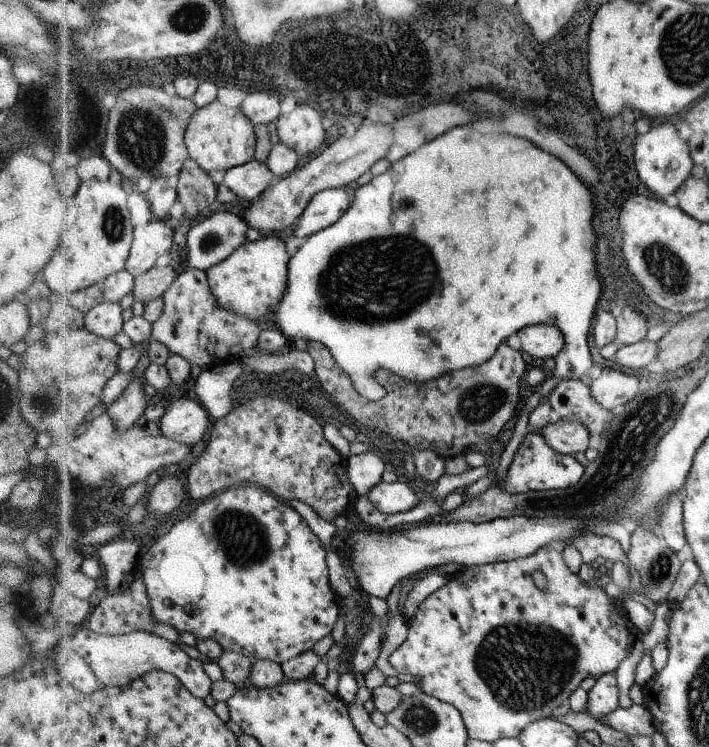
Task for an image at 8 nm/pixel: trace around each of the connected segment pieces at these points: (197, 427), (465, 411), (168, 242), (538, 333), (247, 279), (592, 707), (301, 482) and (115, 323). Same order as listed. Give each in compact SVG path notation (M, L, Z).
M182 397L170 402L159 420L162 435L194 447L202 442L212 427L211 412L200 402Z
M308 341L307 351L314 359L313 372L316 373L318 386L354 420L368 428L378 428L395 442L406 442L410 448L435 451L444 460L462 454L476 442L490 443L500 434L504 424L514 416L520 376L526 372L522 354L505 343L496 350L495 357L484 362L484 365L448 372L434 378L436 382L410 384L388 370L376 370L374 377L387 392L384 398L371 402L356 392L350 374L340 370L336 358L326 346Z
M152 220L135 230L135 242L127 270L138 278L156 268L158 260L174 249L174 228L165 220Z
M545 323L521 329L518 338L522 352L535 359L558 358L562 352L560 348L566 344L565 338L562 338L562 331L552 324Z
M269 234L258 241L248 241L228 260L212 266L208 270L208 276L220 306L257 323L272 313L274 315L282 300L286 300L290 286L288 270L292 256L285 241L277 234Z
M607 673L598 677L595 686L587 694L586 713L589 717L601 721L602 716L606 716L606 714L619 708L618 686L614 673Z
M264 396L218 419L213 428L209 446L188 472L187 489L192 498L206 501L214 494L227 492L240 485L258 485L287 502L294 499L304 502L330 524L334 524L339 516L348 517L355 508L358 494L346 476L346 460L330 446L330 442L324 438L322 426L306 410L292 406L286 400Z
M104 302L86 315L86 326L108 340L114 340L118 334L125 331L124 308L120 302Z

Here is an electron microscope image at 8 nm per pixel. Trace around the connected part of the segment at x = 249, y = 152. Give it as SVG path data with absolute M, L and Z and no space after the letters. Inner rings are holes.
M215 100L194 114L187 132L187 146L193 158L208 173L217 170L230 171L256 159L257 128L244 114L242 107L230 107Z

